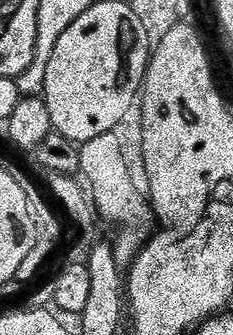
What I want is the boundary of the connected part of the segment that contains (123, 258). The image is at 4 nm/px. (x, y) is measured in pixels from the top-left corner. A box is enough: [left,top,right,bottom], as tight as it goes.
[80,131,155,266]

